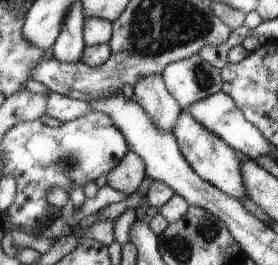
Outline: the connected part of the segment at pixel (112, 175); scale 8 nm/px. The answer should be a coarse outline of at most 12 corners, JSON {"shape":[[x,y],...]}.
{"shape":[[132,151],[107,174],[107,184],[131,195],[147,177]]}

